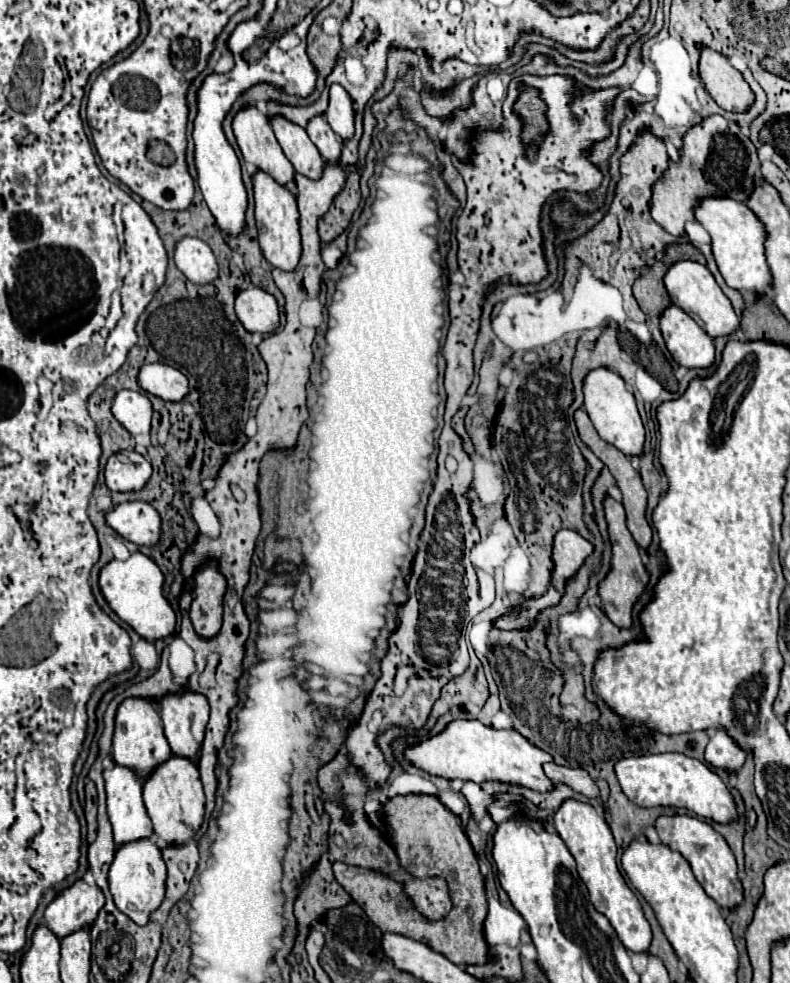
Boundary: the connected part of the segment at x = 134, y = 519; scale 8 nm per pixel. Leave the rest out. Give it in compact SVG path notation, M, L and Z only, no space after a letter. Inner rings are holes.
M124 502L106 514L112 526L124 540L138 546L154 546L162 534L162 518L148 502Z

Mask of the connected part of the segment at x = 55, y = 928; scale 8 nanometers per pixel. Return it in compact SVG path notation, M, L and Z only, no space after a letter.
M78 880L72 888L66 888L48 904L44 922L54 936L62 940L82 928L90 928L102 906L104 894L98 888L88 886L84 880Z

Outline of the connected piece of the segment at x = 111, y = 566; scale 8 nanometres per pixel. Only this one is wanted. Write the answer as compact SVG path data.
M142 552L132 554L128 560L112 560L100 570L100 588L104 598L108 600L110 608L130 624L142 638L160 640L174 632L176 628L176 614L164 596L164 574L154 564L152 558L144 556Z

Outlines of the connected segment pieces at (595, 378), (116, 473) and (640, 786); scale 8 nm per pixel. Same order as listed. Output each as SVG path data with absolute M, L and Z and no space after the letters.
M608 368L592 370L584 380L584 408L604 442L616 446L624 456L642 456L646 430L638 414L634 394L626 388L624 380L618 374Z
M124 452L124 460L116 454L106 464L106 484L112 492L138 492L152 476L152 464L138 452Z
M652 754L652 756L622 758L614 766L614 774L620 782L622 792L642 808L654 808L654 806L684 808L700 818L718 824L730 824L738 820L734 796L724 784L724 780L704 762L690 758L686 754Z

